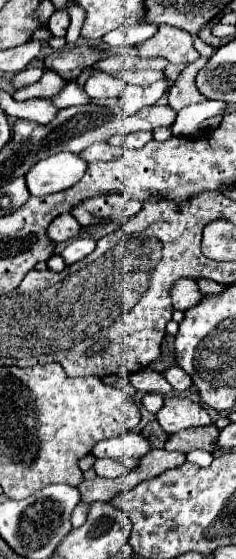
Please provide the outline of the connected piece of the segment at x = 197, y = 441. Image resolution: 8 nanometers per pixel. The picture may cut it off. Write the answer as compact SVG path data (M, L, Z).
M213 424L205 428L187 428L177 434L171 434L165 448L169 452L183 452L183 454L191 450L207 450L213 454L215 452L213 440L217 440L217 436L219 436L219 430Z

